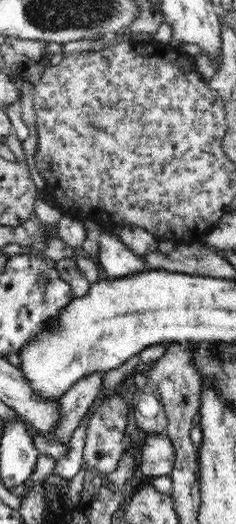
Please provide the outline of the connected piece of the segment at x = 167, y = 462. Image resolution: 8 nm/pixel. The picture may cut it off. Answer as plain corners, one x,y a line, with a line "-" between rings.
152,434
141,445
141,465
139,471
145,477
171,475
175,467
175,447
169,437

